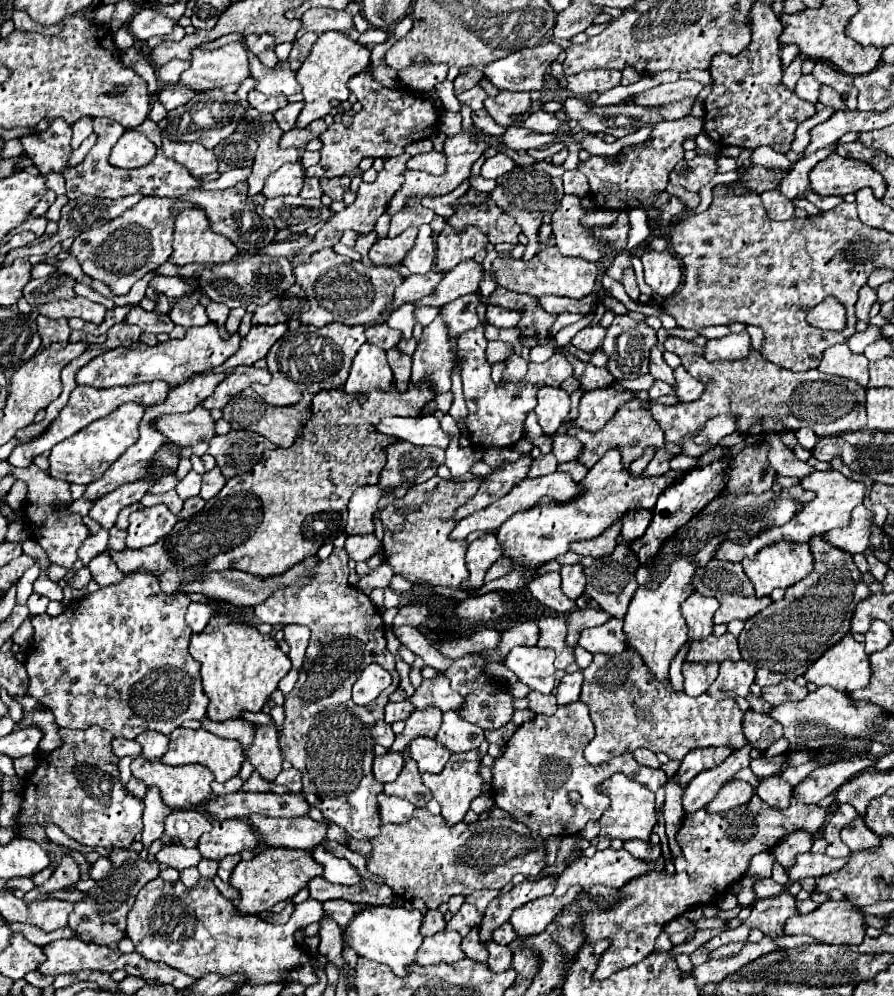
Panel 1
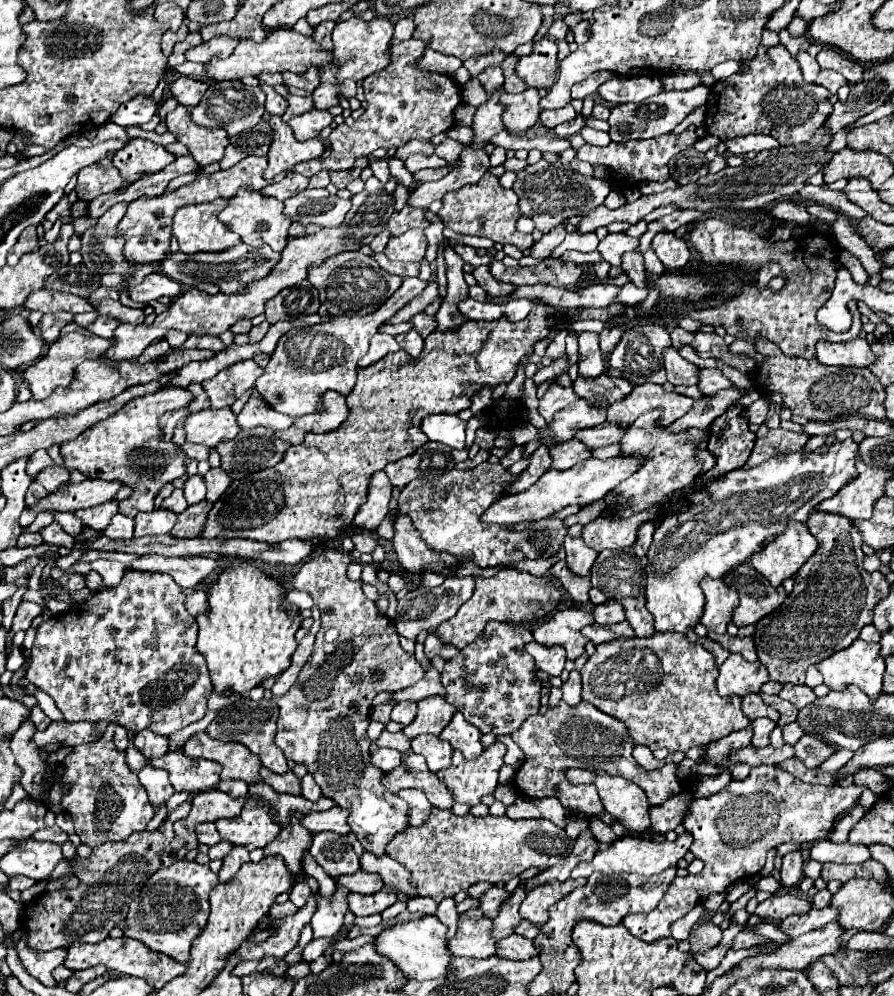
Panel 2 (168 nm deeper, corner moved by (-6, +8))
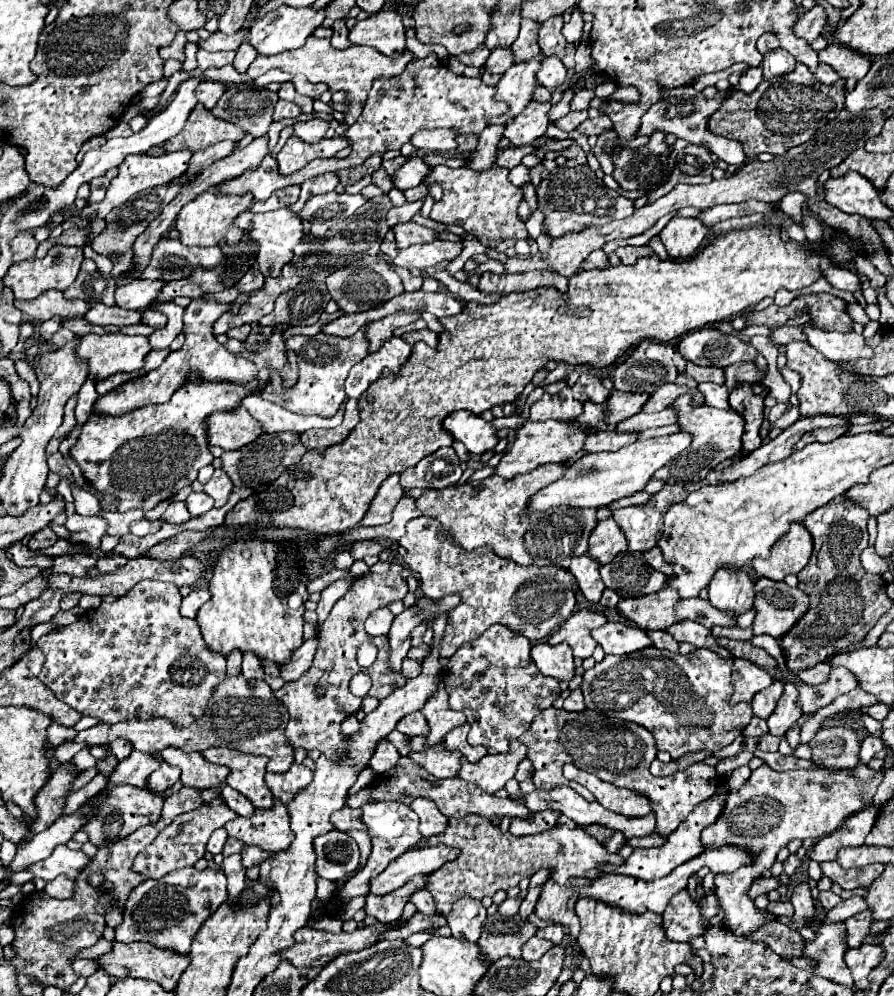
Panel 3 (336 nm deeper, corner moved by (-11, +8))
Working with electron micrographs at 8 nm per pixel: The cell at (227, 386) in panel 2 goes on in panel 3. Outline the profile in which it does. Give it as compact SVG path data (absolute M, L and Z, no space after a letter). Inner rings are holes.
M195 298L187 308L185 308L185 316L183 316L183 334L185 334L185 343L181 350L171 352L165 362L149 372L143 378L137 380L129 380L127 384L119 386L117 390L101 396L95 404L95 412L105 412L105 414L123 414L147 404L163 404L170 400L172 394L186 382L186 373L193 371L196 375L203 376L205 380L231 380L231 382L239 382L245 384L247 380L253 380L257 374L255 364L251 364L249 360L227 352L213 336L213 324L223 314L231 308L231 304L221 304L215 300L203 300L203 298Z

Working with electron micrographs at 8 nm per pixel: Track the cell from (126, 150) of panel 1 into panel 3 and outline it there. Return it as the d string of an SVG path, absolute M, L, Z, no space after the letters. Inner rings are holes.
M177 150L173 154L163 154L163 156L147 156L147 154L131 154L127 156L127 160L119 166L119 174L111 180L111 186L107 190L107 196L103 198L103 202L97 204L87 204L81 212L79 218L89 218L91 214L97 214L97 218L105 218L113 208L117 208L119 204L125 204L131 196L135 196L137 192L145 190L145 188L153 188L153 186L161 186L167 184L179 176L183 176L187 172L189 166L189 158L191 158L191 150Z

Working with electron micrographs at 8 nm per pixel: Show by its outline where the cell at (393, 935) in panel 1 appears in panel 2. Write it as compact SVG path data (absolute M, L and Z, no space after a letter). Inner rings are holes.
M424 916L420 920L404 920L384 928L376 936L374 948L378 954L392 960L404 972L404 976L414 980L432 980L448 974L450 952L446 950L444 934L446 934L446 926L436 916Z

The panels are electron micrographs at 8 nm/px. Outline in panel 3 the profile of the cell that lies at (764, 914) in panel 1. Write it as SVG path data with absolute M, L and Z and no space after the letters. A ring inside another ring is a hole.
M779 900L779 902L769 902L767 910L769 910L771 914L775 914L775 916L791 916L791 912L793 912L789 900L787 900L787 902L781 902L781 900Z

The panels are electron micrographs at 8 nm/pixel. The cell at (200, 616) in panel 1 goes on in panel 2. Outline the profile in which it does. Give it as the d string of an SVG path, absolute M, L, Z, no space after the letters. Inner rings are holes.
M196 590L192 592L188 598L186 598L186 608L192 616L200 616L200 614L206 614L208 612L208 594L202 592L202 590Z

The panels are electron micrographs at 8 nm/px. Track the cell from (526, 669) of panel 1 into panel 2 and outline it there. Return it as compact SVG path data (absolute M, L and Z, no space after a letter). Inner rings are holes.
M538 642L526 644L526 652L534 658L538 670L546 672L548 676L560 676L566 662L566 652L562 646L544 646Z

